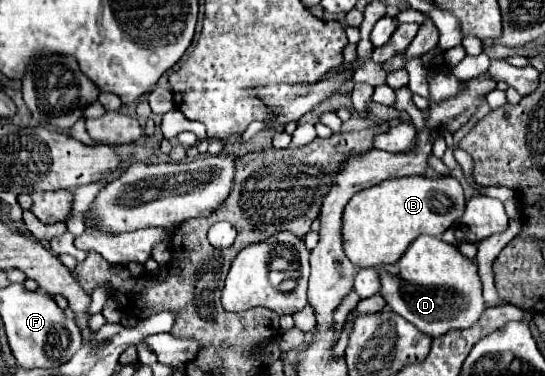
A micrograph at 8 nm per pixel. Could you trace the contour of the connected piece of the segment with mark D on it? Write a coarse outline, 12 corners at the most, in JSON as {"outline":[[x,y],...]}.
{"outline":[[417,237],[379,275],[387,305],[429,337],[487,309],[477,261]]}

